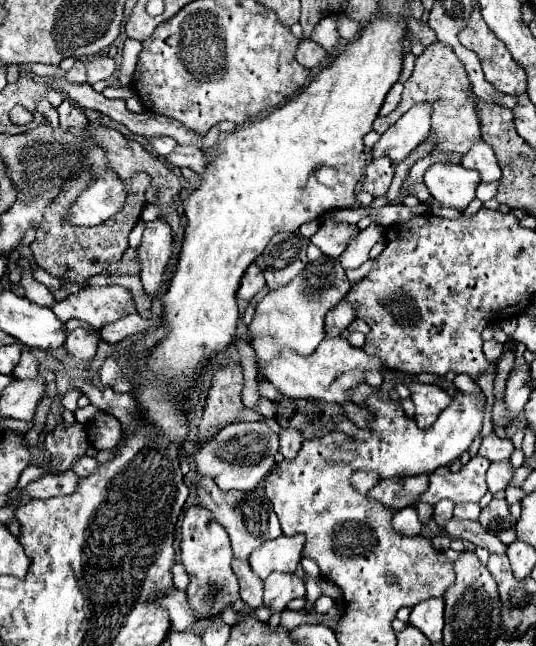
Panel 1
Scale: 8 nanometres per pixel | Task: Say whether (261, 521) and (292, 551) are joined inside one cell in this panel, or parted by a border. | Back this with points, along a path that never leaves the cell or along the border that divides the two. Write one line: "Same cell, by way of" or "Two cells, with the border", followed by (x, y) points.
Two cells, with the border (248, 561), (251, 553), (256, 548), (259, 548), (260, 544), (263, 544), (266, 540), (273, 540), (283, 535)

